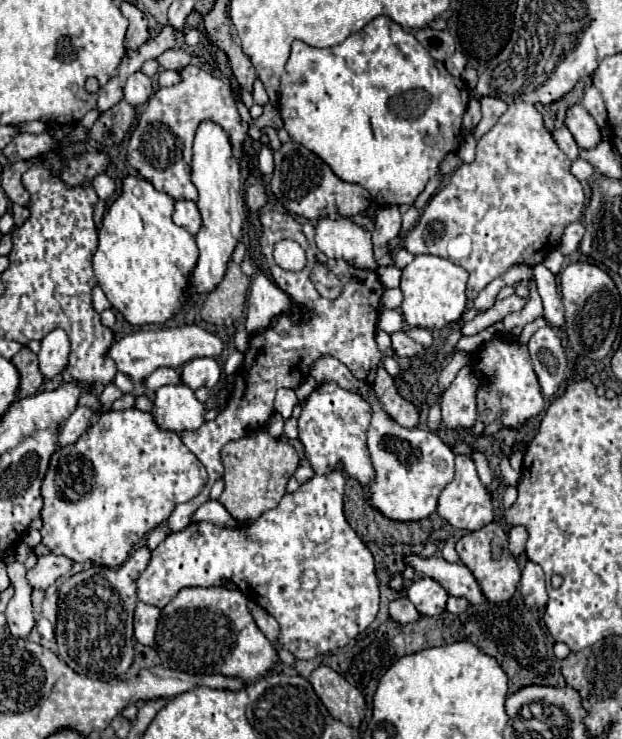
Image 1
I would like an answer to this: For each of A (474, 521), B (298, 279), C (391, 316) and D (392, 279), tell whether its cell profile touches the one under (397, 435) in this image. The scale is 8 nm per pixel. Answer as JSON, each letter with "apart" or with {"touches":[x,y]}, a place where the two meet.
{"A":{"touches":[446,485]},"B":{"touches":[341,363]},"C":"apart","D":"apart"}

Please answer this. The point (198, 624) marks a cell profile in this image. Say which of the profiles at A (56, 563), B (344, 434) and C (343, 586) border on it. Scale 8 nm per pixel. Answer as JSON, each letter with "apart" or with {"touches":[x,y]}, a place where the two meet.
{"A":"apart","B":"apart","C":{"touches":[190,587]}}

